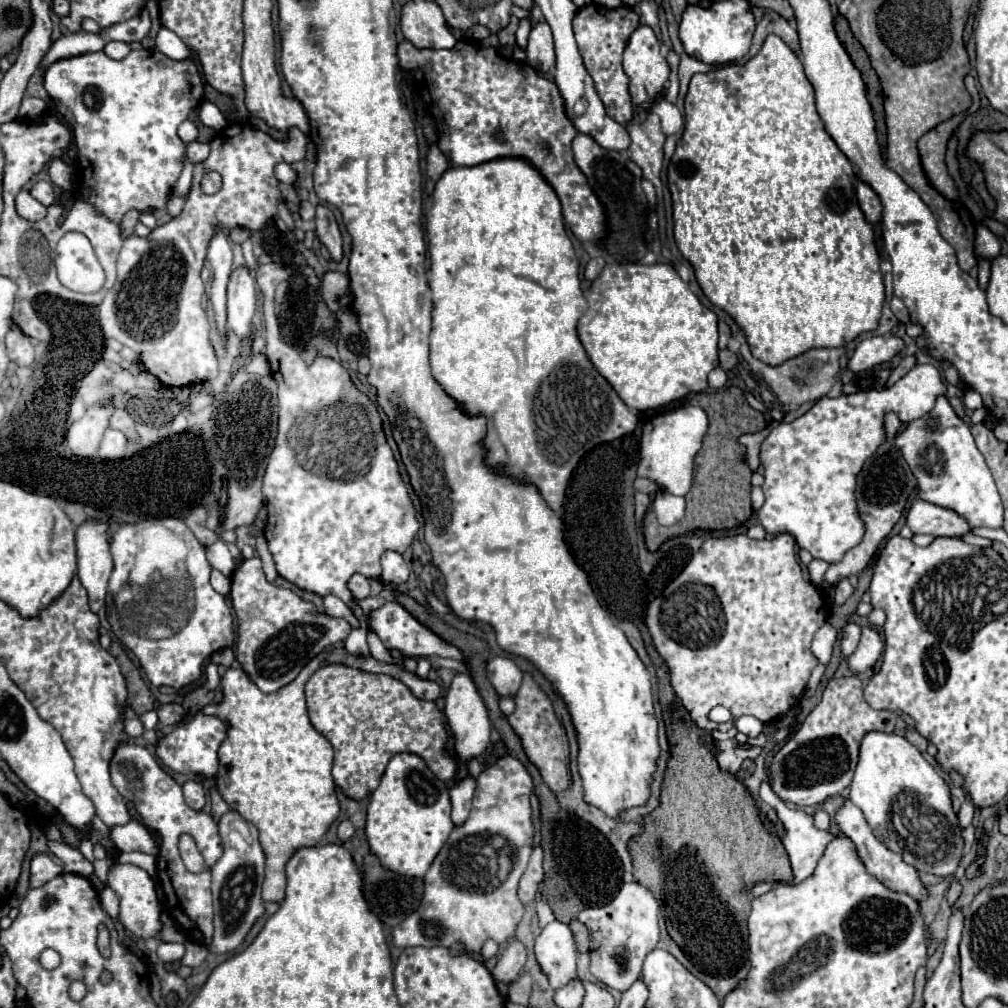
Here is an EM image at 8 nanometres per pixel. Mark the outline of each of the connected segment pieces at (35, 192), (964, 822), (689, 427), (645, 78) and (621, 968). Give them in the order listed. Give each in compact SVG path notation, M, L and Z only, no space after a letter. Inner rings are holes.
M36 181L34 187L30 189L30 195L32 195L34 199L38 199L38 201L40 201L42 205L46 205L46 207L50 207L50 205L56 201L54 189L52 189L52 185L50 185L48 181Z
M970 797L964 799L960 811L958 811L958 819L960 819L960 827L968 827L972 823L972 817L974 817L974 811L976 811L976 805L972 803Z
M684 405L680 409L652 417L642 431L638 477L654 481L658 487L672 495L686 495L692 485L694 455L702 447L702 437L706 429L708 429L706 413L694 405Z
M640 25L632 31L628 45L624 49L624 73L630 79L630 95L632 95L632 101L636 107L648 109L652 105L652 99L660 91L664 91L664 87L668 83L670 67L668 67L666 59L660 55L660 43L648 25Z
M630 883L624 885L608 905L584 909L578 915L578 921L590 931L590 973L610 989L620 993L628 991L632 983L642 977L642 963L660 941L656 897L650 893L650 889Z

